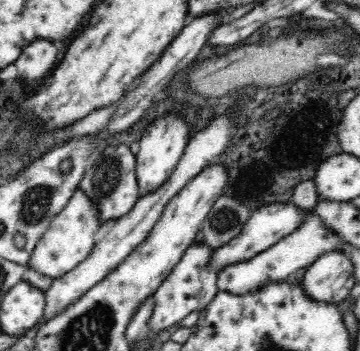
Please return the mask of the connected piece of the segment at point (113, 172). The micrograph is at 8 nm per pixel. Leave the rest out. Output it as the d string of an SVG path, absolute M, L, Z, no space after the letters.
M109 146L103 150L99 160L97 160L97 156L94 160L86 167L85 177L81 180L78 188L96 206L99 223L119 220L133 210L141 196L136 176L136 157L127 146Z

